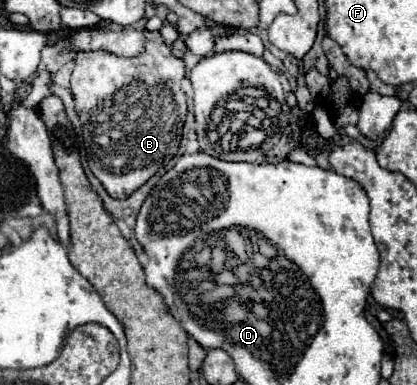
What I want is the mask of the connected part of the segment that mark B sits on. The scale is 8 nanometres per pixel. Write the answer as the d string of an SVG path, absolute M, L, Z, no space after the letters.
M149 31L147 51L133 59L125 59L107 51L89 51L75 55L71 91L75 97L75 111L79 115L85 115L81 117L81 123L87 163L113 199L127 199L175 157L181 141L183 121L187 115L185 93L181 91L181 79L185 77L185 71L185 63L171 53L171 45L167 45L159 33Z

